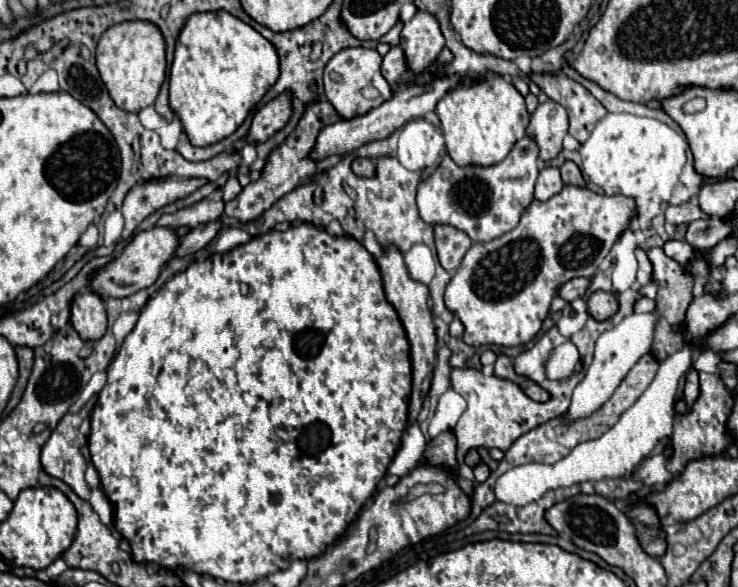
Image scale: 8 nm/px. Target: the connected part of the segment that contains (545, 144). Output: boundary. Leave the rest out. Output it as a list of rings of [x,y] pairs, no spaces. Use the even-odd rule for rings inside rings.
[[[555,101],[541,103],[531,115],[531,123],[527,127],[527,137],[535,141],[539,147],[539,159],[549,161],[555,159],[563,149],[563,137],[567,135],[567,111]]]

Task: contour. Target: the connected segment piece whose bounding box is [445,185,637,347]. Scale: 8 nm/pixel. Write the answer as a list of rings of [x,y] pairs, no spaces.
[[[565,185],[549,201],[531,201],[519,225],[499,239],[475,243],[463,257],[459,269],[451,277],[445,291],[447,309],[463,323],[463,341],[473,347],[501,345],[515,347],[529,343],[541,329],[549,313],[549,305],[565,281],[575,277],[591,279],[601,261],[611,251],[613,243],[631,227],[637,215],[637,203],[631,197],[609,197],[593,193],[587,187]]]

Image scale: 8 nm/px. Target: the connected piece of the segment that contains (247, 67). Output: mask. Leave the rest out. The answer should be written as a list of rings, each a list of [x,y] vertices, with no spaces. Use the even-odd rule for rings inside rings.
[[[225,11],[195,13],[189,17],[177,39],[169,75],[169,107],[181,121],[183,131],[189,137],[191,145],[195,147],[213,145],[237,131],[237,127],[245,121],[245,117],[261,101],[261,97],[277,81],[277,77],[279,77],[277,51],[261,33],[257,33],[253,27],[249,27],[247,23]]]

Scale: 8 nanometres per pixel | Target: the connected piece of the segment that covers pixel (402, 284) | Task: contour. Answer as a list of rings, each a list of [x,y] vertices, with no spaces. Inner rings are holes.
[[[389,247],[383,251],[383,255],[377,259],[377,265],[381,269],[381,277],[383,277],[383,287],[385,287],[385,295],[387,301],[395,307],[395,311],[399,313],[399,319],[405,327],[407,339],[409,339],[409,347],[411,347],[411,365],[413,365],[413,391],[409,397],[409,425],[413,425],[417,421],[417,415],[423,407],[423,401],[431,389],[431,379],[433,379],[433,369],[435,369],[435,361],[437,361],[437,337],[435,337],[435,327],[433,327],[433,317],[427,305],[429,299],[429,289],[423,283],[417,283],[409,277],[407,267],[403,263],[403,255]]]

